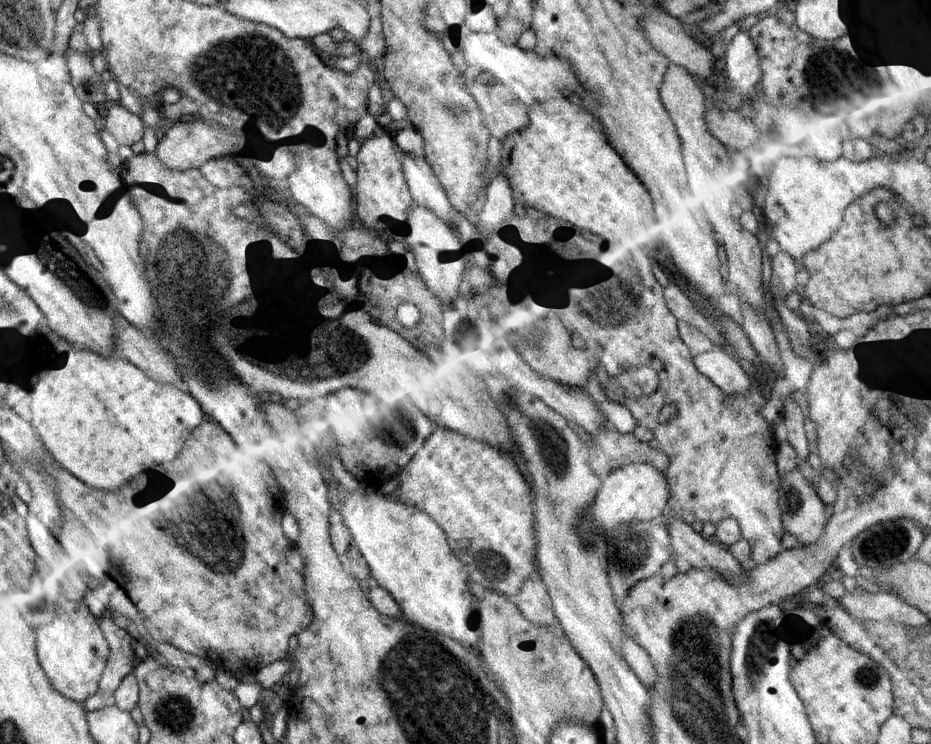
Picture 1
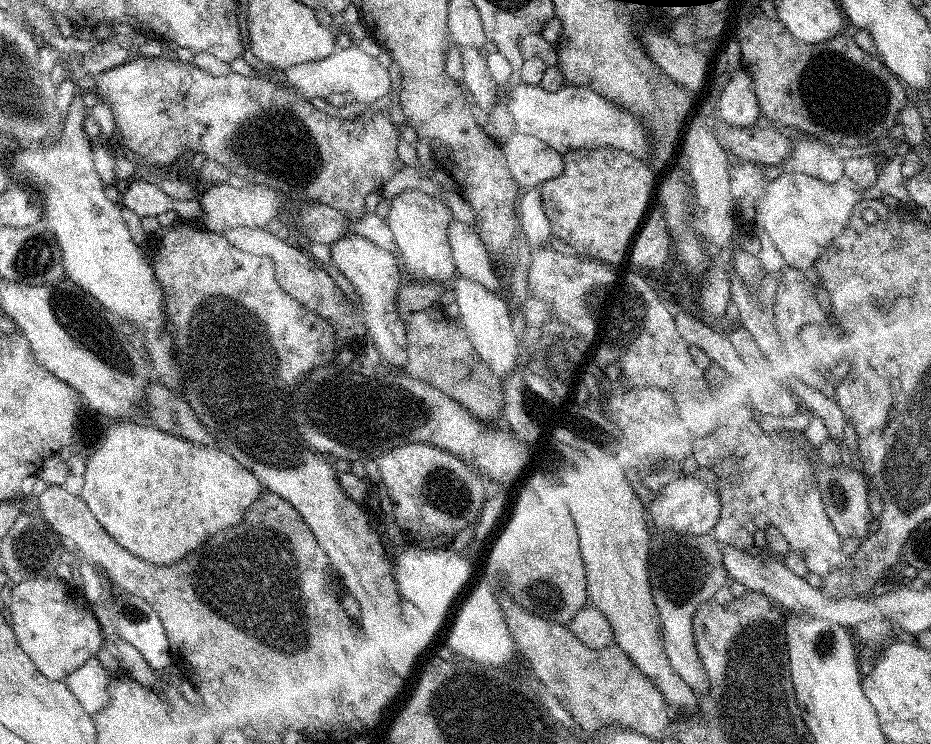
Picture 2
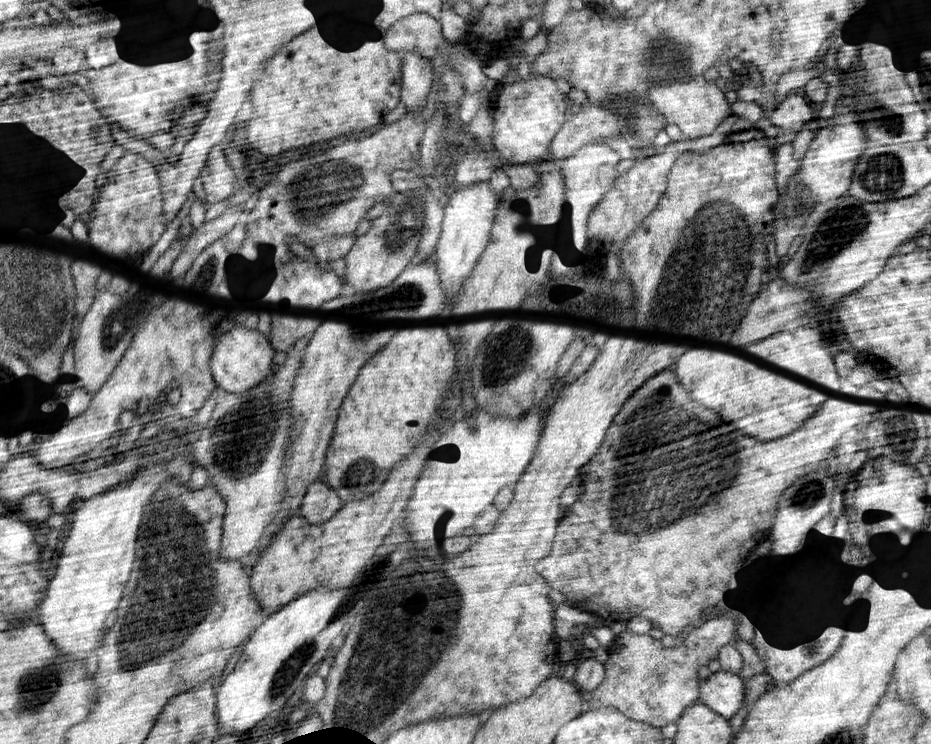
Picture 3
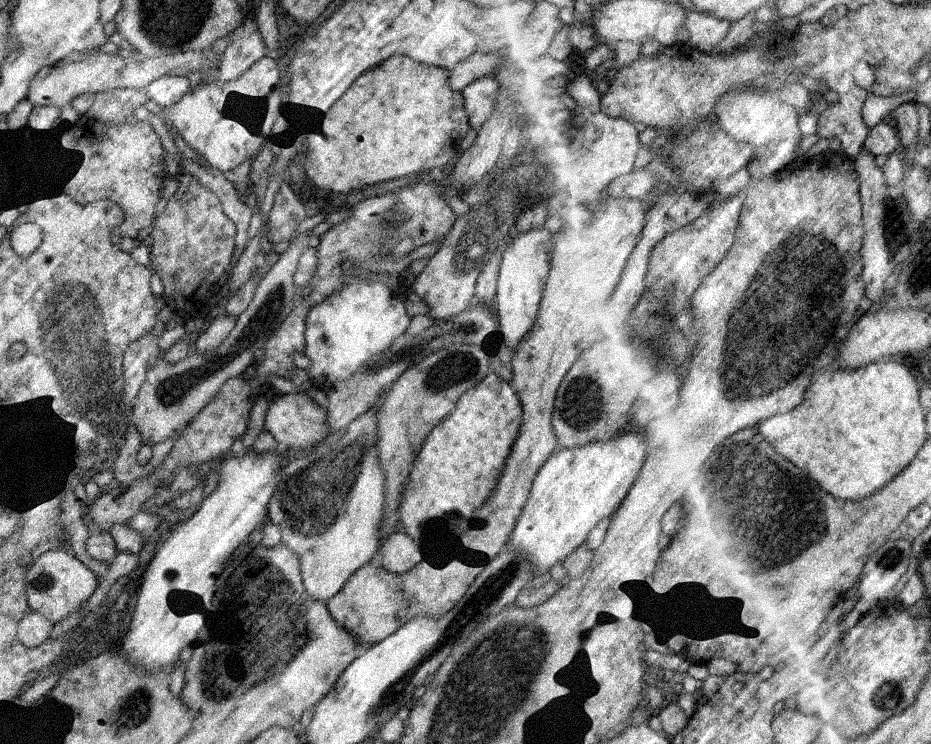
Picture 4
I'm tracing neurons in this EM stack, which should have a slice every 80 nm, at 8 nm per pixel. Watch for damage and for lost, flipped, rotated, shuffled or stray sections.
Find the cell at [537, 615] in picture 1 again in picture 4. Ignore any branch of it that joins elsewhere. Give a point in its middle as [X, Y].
[398, 555]

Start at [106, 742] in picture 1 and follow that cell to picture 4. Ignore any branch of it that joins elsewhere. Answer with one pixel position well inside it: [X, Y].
[791, 731]

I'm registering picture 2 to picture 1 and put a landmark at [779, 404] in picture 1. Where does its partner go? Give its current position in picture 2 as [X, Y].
[818, 413]

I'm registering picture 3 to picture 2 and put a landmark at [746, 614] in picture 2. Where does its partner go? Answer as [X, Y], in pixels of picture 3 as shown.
[176, 490]

